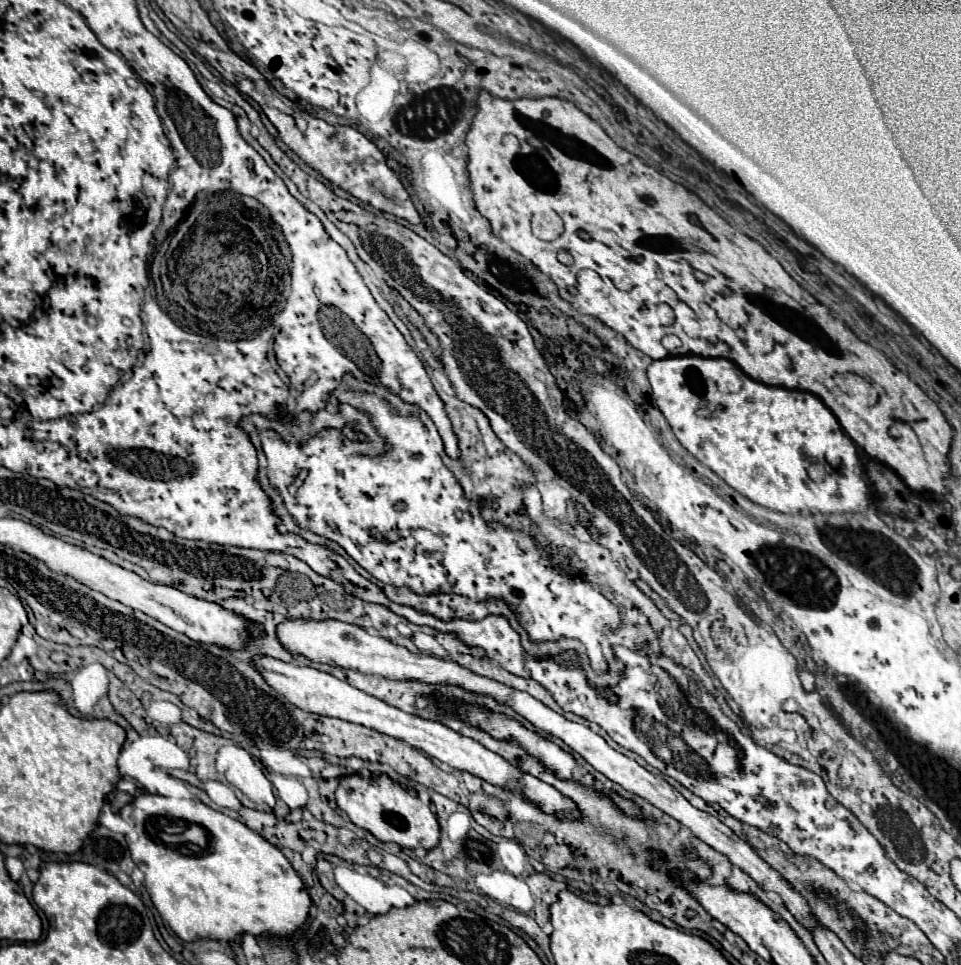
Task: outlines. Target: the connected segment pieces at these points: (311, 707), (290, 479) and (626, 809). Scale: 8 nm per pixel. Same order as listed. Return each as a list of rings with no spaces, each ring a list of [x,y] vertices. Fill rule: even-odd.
[[[254,656],[252,664],[254,664],[254,668],[258,668],[258,672],[262,672],[262,678],[266,680],[266,684],[272,690],[276,690],[290,704],[294,704],[294,706],[298,706],[298,708],[302,708],[306,712],[312,712],[312,714],[318,714],[318,716],[340,718],[340,720],[354,722],[354,724],[362,724],[362,726],[372,728],[376,732],[380,732],[380,734],[404,740],[406,744],[410,744],[410,746],[422,750],[424,754],[448,764],[450,768],[466,770],[466,772],[470,772],[474,776],[484,778],[490,784],[500,786],[500,788],[506,788],[508,782],[514,782],[528,800],[538,804],[548,814],[556,814],[560,818],[576,818],[576,816],[580,816],[580,810],[576,808],[576,804],[572,800],[568,800],[566,796],[562,796],[556,788],[552,788],[550,784],[546,784],[546,782],[542,782],[542,780],[538,780],[534,776],[522,774],[516,766],[510,766],[498,754],[486,750],[484,746],[480,746],[472,738],[466,738],[466,736],[446,728],[440,722],[424,720],[424,718],[414,716],[414,714],[406,714],[406,712],[402,712],[402,710],[398,710],[394,706],[388,706],[386,702],[382,702],[382,700],[378,700],[378,698],[374,698],[374,696],[370,696],[370,694],[366,694],[366,692],[362,692],[362,690],[338,680],[336,676],[320,672],[316,668],[310,668],[310,666],[286,664],[282,660],[270,658],[270,656]]]
[[[346,388],[338,400],[370,416],[372,426],[384,442],[384,452],[380,456],[348,452],[346,438],[336,428],[324,428],[302,444],[288,444],[274,430],[258,430],[262,450],[268,460],[268,480],[284,498],[284,504],[298,526],[340,544],[364,570],[384,584],[396,588],[404,586],[422,596],[460,594],[476,602],[504,600],[516,612],[516,618],[528,632],[530,642],[576,638],[586,646],[592,670],[596,674],[604,674],[608,670],[608,662],[600,646],[600,634],[604,630],[612,632],[620,628],[622,620],[618,608],[592,588],[580,572],[576,574],[572,566],[566,564],[566,568],[562,568],[554,564],[550,552],[538,546],[534,538],[528,538],[522,532],[510,532],[500,522],[486,522],[480,514],[482,500],[466,498],[460,482],[434,450],[434,442],[430,440],[426,426],[416,416],[398,414],[390,402],[372,392]],[[292,486],[296,486],[296,492],[290,492]],[[368,528],[378,530],[382,536],[398,532],[398,540],[378,542],[370,536]]]
[[[612,794],[612,800],[616,802],[616,806],[618,806],[626,816],[642,816],[640,808],[638,808],[634,802],[630,802],[630,800],[626,800],[626,798],[618,796],[618,794]]]

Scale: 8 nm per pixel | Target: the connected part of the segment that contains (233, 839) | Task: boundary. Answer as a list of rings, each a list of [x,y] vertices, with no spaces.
[[[138,794],[118,814],[138,834],[136,842],[128,840],[128,850],[134,864],[144,874],[144,886],[154,906],[162,920],[170,924],[184,942],[192,942],[194,938],[230,942],[244,932],[252,932],[256,936],[266,932],[286,936],[306,922],[312,900],[300,876],[280,848],[250,830],[244,822],[234,820],[200,800],[166,798],[160,794]]]

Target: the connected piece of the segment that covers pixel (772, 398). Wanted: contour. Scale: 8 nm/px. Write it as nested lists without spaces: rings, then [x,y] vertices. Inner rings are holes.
[[[670,356],[670,358],[662,358],[662,360],[654,360],[650,366],[648,366],[648,378],[650,378],[650,384],[652,384],[652,390],[654,390],[654,400],[660,408],[660,412],[666,416],[666,420],[670,422],[672,426],[672,432],[676,434],[676,438],[680,440],[680,444],[696,458],[700,460],[704,466],[712,468],[722,480],[726,480],[736,492],[740,492],[742,496],[746,496],[748,500],[764,506],[764,508],[770,508],[770,510],[776,510],[776,512],[784,512],[784,514],[798,514],[798,512],[810,512],[810,514],[834,514],[834,512],[846,512],[846,514],[854,514],[854,512],[862,512],[866,508],[870,508],[874,504],[874,492],[870,492],[870,482],[866,480],[864,472],[866,472],[866,466],[864,466],[864,460],[860,458],[860,450],[858,446],[854,446],[852,438],[846,436],[844,428],[840,426],[840,422],[836,420],[836,416],[832,414],[832,410],[814,394],[810,392],[804,392],[804,390],[788,390],[788,388],[776,388],[776,386],[768,386],[768,384],[762,384],[762,382],[756,382],[752,380],[750,376],[742,374],[740,372],[740,378],[744,382],[742,390],[738,394],[726,394],[720,390],[718,382],[720,382],[720,370],[726,370],[726,366],[734,366],[732,362],[726,362],[726,358],[702,358],[702,356]],[[700,402],[708,402],[706,408],[710,412],[710,416],[698,416],[696,410],[700,406]]]

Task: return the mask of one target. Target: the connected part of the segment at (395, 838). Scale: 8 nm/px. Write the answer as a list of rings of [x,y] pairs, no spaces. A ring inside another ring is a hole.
[[[360,774],[340,778],[336,802],[356,826],[372,832],[380,842],[394,842],[406,850],[432,850],[440,840],[440,824],[432,810],[418,796],[412,796],[408,790],[392,782],[386,774],[374,776],[374,780],[366,780]]]

